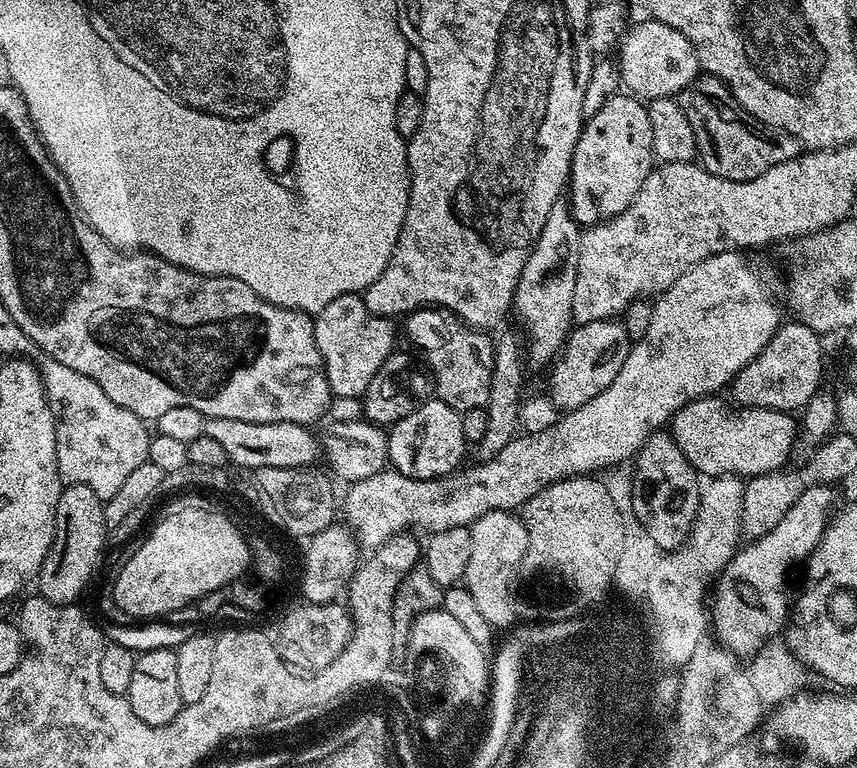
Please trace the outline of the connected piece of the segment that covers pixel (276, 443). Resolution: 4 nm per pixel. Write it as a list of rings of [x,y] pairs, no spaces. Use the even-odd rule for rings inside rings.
[[[210,416],[204,422],[204,435],[214,438],[214,442],[222,445],[226,450],[229,461],[238,468],[265,468],[266,466],[282,466],[283,468],[307,468],[315,465],[317,458],[321,455],[321,445],[317,437],[312,437],[313,429],[303,424],[294,422],[242,422],[238,418],[218,418]]]

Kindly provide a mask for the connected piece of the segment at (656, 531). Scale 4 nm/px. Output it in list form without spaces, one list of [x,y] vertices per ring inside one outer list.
[[[657,430],[648,436],[634,458],[635,464],[634,482],[632,484],[633,519],[641,524],[642,528],[646,530],[647,536],[656,542],[659,550],[676,551],[688,539],[693,522],[696,520],[702,491],[701,481],[698,482],[699,473],[683,454],[671,433],[666,430]]]

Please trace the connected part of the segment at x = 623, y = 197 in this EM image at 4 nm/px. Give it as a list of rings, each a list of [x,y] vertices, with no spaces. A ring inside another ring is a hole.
[[[631,94],[623,95],[612,95],[593,117],[585,119],[572,155],[566,196],[572,217],[582,226],[600,224],[626,210],[654,167],[650,114],[645,101]]]

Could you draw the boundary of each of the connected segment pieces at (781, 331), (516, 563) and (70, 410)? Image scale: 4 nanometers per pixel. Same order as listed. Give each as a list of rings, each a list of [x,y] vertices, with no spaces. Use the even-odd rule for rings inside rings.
[[[799,322],[781,323],[776,333],[770,338],[768,345],[747,364],[739,374],[732,379],[730,393],[737,405],[742,408],[774,408],[778,412],[795,413],[803,410],[821,391],[820,379],[824,376],[824,348],[820,345],[821,333],[815,332],[810,326]]]
[[[491,512],[482,514],[470,526],[470,566],[466,566],[463,587],[478,602],[478,610],[490,622],[493,629],[508,628],[515,625],[518,606],[512,597],[512,584],[515,582],[514,570],[525,563],[528,556],[528,539],[524,521],[512,512]]]
[[[41,355],[39,359],[44,397],[48,399],[50,414],[54,418],[56,461],[61,481],[65,485],[77,484],[94,490],[94,494],[98,494],[102,502],[114,498],[114,494],[118,494],[122,482],[126,482],[128,475],[138,470],[138,466],[148,463],[149,425],[140,420],[138,414],[118,406],[118,402],[110,402],[110,398],[106,398],[106,393],[102,391],[102,386],[94,382],[94,378],[86,378],[86,374],[78,374],[78,370],[70,370],[70,366],[62,366],[62,362],[49,356]]]

